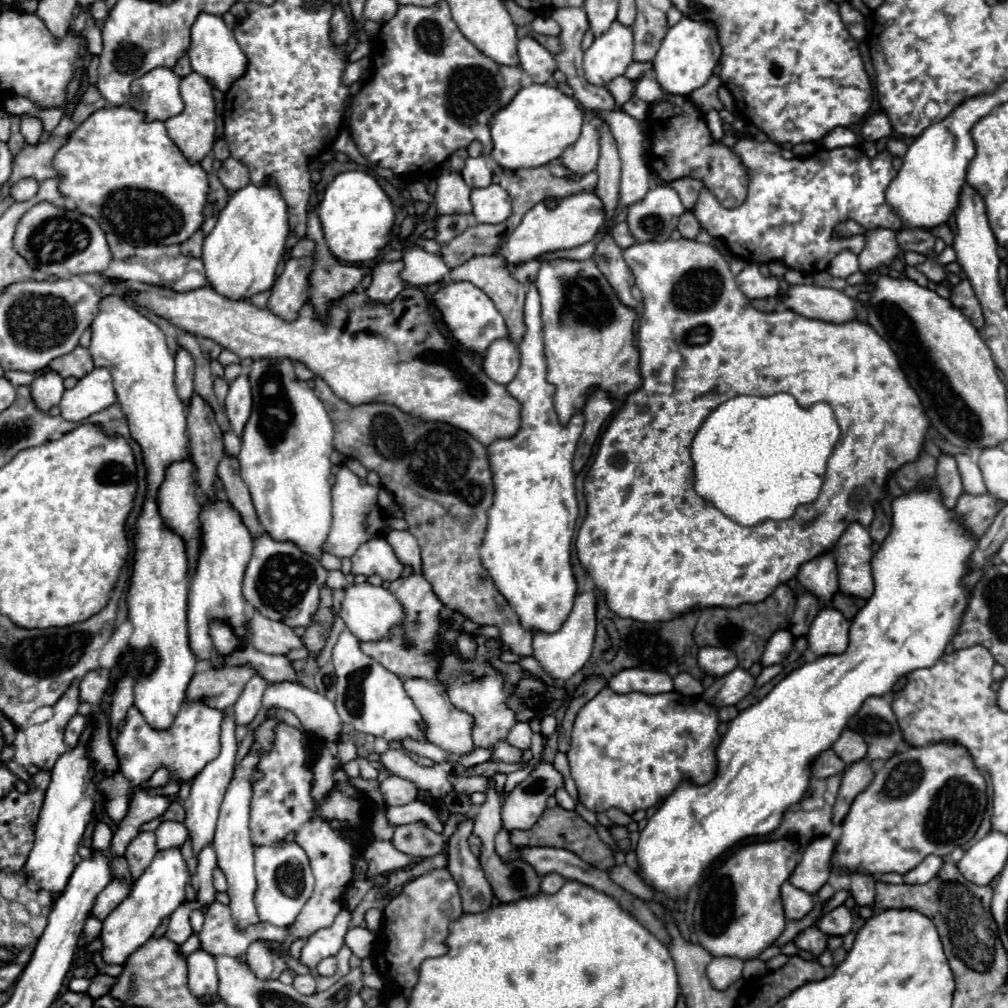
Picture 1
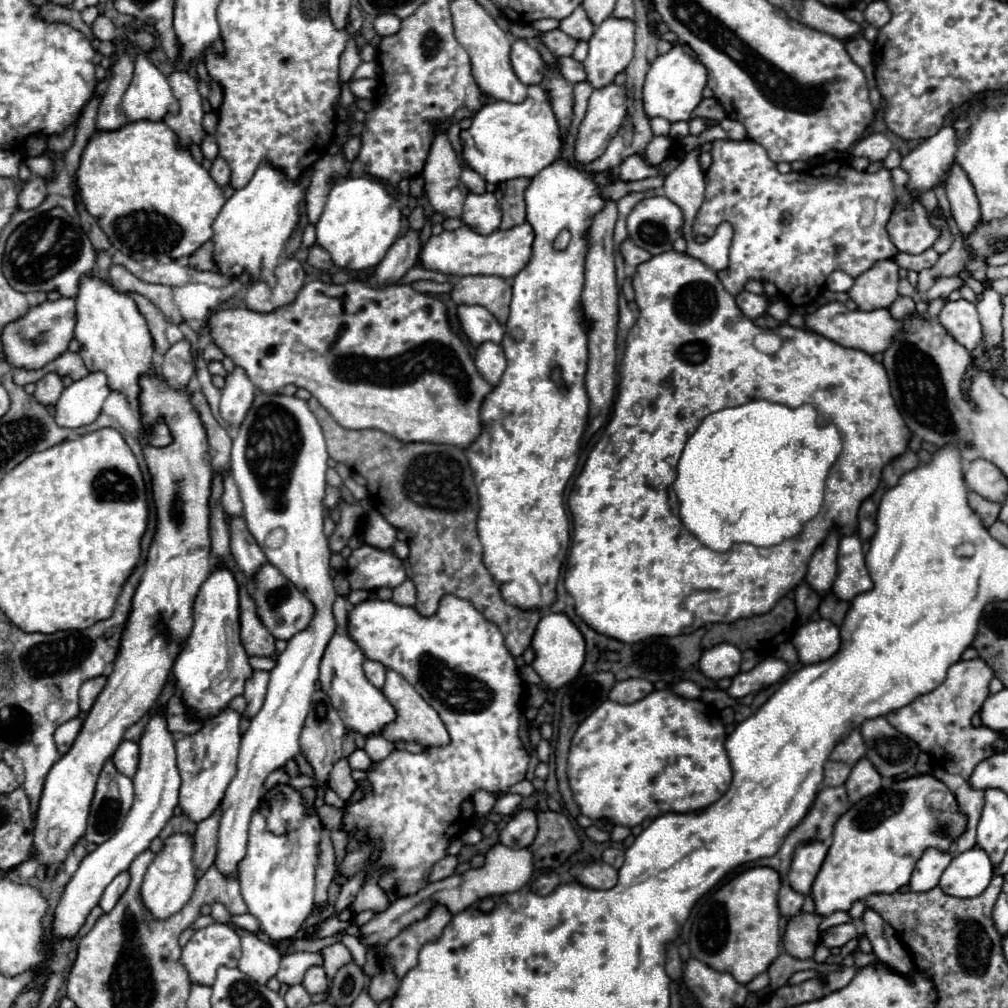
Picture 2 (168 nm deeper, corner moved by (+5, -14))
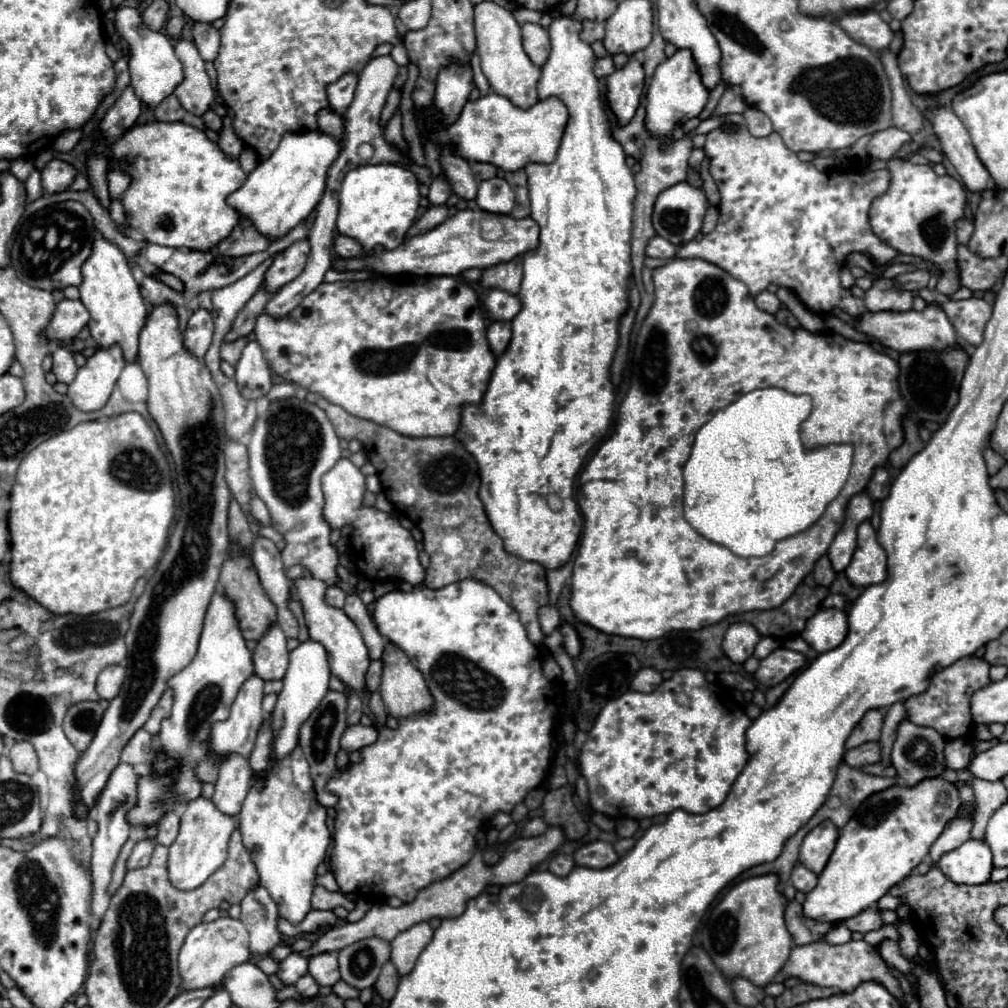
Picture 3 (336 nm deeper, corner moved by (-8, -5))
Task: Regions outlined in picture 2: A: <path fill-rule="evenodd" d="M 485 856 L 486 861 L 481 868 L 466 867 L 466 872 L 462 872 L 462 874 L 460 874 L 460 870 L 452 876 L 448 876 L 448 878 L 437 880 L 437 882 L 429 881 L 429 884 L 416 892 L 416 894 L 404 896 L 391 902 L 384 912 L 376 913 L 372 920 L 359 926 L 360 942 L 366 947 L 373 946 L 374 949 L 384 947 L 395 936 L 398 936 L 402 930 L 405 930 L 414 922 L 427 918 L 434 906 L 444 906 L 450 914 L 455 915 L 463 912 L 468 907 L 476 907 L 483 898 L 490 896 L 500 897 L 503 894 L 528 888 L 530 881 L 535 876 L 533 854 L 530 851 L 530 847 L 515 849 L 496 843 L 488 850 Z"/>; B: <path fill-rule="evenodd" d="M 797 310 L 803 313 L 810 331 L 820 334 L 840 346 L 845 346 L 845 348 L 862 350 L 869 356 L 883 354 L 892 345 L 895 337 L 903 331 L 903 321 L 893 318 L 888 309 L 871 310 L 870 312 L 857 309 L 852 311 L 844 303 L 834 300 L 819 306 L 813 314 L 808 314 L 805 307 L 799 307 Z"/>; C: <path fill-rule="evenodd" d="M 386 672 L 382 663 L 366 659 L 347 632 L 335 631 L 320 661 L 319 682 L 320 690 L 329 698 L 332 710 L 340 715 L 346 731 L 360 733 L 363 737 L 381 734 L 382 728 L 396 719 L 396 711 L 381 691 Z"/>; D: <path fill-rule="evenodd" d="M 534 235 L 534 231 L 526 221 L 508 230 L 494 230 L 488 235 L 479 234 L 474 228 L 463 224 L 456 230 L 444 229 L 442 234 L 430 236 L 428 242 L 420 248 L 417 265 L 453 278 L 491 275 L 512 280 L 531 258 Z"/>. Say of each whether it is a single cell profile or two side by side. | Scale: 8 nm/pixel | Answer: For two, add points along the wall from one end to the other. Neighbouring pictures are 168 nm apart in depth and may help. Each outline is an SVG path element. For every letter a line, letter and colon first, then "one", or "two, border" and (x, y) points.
A: one
B: one
C: two, border (367, 659), (362, 664), (363, 673), (374, 686), (380, 689)
D: one

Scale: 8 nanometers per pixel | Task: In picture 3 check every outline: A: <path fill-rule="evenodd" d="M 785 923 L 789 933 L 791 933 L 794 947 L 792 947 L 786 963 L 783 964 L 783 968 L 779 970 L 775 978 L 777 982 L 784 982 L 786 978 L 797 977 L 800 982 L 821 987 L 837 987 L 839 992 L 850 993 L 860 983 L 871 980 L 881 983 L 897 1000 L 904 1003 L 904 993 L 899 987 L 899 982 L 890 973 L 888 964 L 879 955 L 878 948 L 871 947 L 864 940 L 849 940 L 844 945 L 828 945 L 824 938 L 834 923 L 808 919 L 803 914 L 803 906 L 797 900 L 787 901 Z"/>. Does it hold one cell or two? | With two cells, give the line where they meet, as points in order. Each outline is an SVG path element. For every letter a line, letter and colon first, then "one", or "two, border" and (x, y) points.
A: two, border (823, 940), (820, 939), (794, 946)

